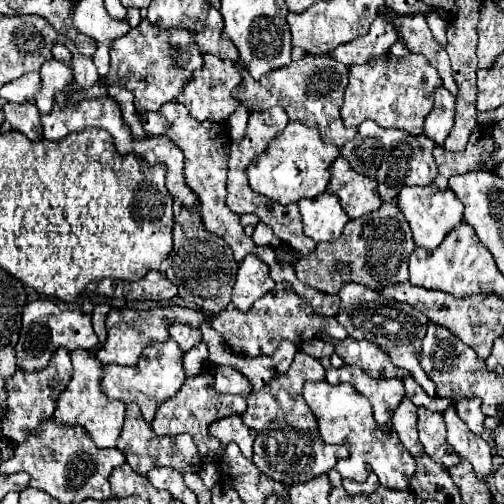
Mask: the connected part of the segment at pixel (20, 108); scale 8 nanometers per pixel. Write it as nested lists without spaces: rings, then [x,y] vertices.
[[[7,102],[3,106],[3,116],[5,116],[5,122],[9,124],[11,130],[19,130],[29,140],[41,140],[43,138],[41,114],[35,108],[35,104]]]

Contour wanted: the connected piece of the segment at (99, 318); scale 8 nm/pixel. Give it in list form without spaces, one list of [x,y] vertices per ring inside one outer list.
[[[97,304],[95,306],[95,310],[93,310],[93,330],[95,330],[95,334],[97,334],[97,338],[99,338],[99,346],[105,342],[105,316],[107,316],[107,312],[111,310],[113,306],[109,306],[109,304]]]

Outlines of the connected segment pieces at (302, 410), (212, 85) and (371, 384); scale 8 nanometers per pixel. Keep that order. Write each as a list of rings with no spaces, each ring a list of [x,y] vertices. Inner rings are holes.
[[[297,350],[291,368],[287,374],[277,376],[263,390],[251,392],[247,398],[247,410],[241,414],[243,422],[257,432],[253,444],[253,464],[267,474],[269,478],[291,486],[315,476],[321,476],[335,468],[335,464],[343,458],[349,458],[349,450],[339,444],[327,444],[321,440],[315,424],[315,416],[311,414],[307,402],[301,396],[301,388],[305,380],[323,380],[325,368],[319,360],[307,356],[303,350]]]
[[[213,54],[203,56],[203,68],[193,72],[191,82],[185,84],[183,94],[177,98],[177,102],[185,104],[197,120],[215,120],[215,122],[225,122],[229,114],[239,106],[239,102],[233,102],[233,88],[241,82],[241,74],[237,72],[237,64],[231,60],[221,60]]]
[[[341,366],[341,368],[331,368],[327,370],[327,378],[329,384],[339,384],[339,382],[347,382],[351,384],[359,394],[363,394],[365,398],[369,398],[371,406],[373,406],[373,416],[375,422],[379,426],[385,426],[391,422],[393,412],[397,410],[399,402],[405,396],[403,390],[403,382],[399,378],[389,378],[389,380],[375,380],[371,376],[367,376],[363,370],[359,368],[351,368],[351,366]]]

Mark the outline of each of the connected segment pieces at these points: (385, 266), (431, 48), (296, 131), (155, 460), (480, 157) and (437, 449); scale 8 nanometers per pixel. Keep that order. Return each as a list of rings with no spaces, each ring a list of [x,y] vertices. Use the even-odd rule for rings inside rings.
[[[397,200],[383,202],[379,210],[349,220],[341,232],[341,236],[333,242],[319,242],[317,250],[311,256],[301,256],[295,262],[295,274],[303,284],[309,284],[325,294],[337,294],[343,282],[359,282],[365,284],[367,288],[381,288],[389,286],[395,282],[405,282],[409,278],[407,272],[407,260],[411,252],[415,250],[413,238],[411,238],[411,228],[397,206]],[[335,262],[347,262],[351,266],[351,276],[339,276],[333,270]]]
[[[411,14],[411,16],[399,16],[399,20],[395,20],[395,24],[399,24],[399,38],[407,42],[411,52],[419,52],[423,56],[427,56],[427,60],[431,62],[431,66],[437,68],[443,86],[457,96],[459,88],[457,82],[451,74],[451,66],[449,66],[449,56],[445,52],[445,48],[433,38],[425,16],[423,14]]]
[[[289,122],[287,128],[269,144],[267,152],[263,152],[263,156],[259,156],[259,160],[255,160],[247,168],[249,184],[255,192],[279,204],[291,204],[299,202],[301,198],[313,198],[325,192],[329,180],[327,168],[331,160],[335,160],[335,156],[339,156],[339,148],[333,144],[325,144],[319,138],[317,128],[309,128],[299,122]]]
[[[127,404],[127,414],[125,414],[125,424],[123,432],[117,440],[117,448],[125,454],[127,464],[137,472],[137,474],[147,474],[155,466],[171,466],[179,474],[185,472],[199,472],[201,470],[201,456],[199,450],[195,448],[195,442],[187,434],[177,434],[177,436],[155,436],[151,426],[145,424],[139,406],[137,404]]]
[[[477,126],[473,130],[469,144],[463,152],[447,152],[443,146],[435,146],[433,156],[439,166],[435,186],[441,190],[453,174],[465,174],[471,170],[495,170],[497,164],[491,164],[493,150],[495,144],[491,144],[491,132],[483,126]]]
[[[427,408],[417,410],[417,430],[419,440],[423,442],[423,448],[427,456],[439,464],[443,464],[445,470],[459,464],[459,456],[455,456],[455,450],[445,440],[445,420],[439,412],[429,412]]]

